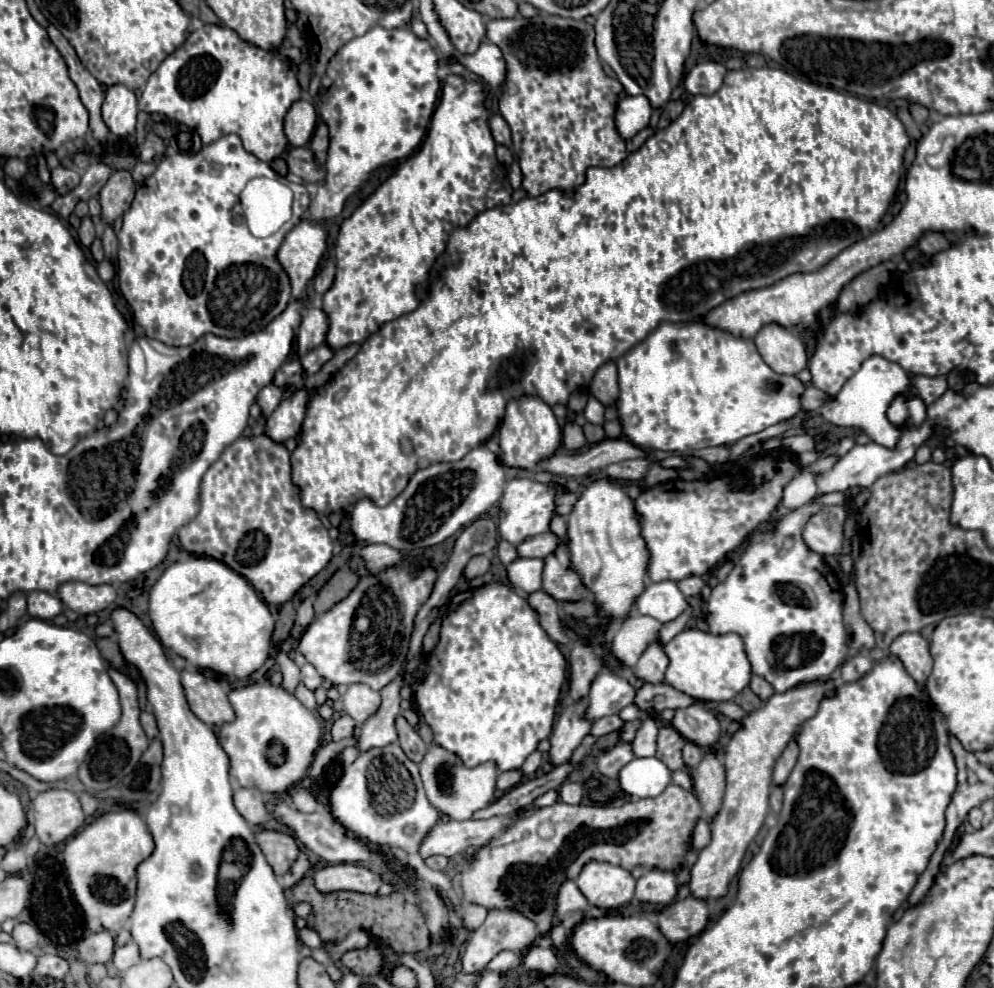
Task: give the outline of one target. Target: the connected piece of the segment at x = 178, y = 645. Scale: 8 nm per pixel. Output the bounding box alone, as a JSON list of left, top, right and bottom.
[149,555,275,679]

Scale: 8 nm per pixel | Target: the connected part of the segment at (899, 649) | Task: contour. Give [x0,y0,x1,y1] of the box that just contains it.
[889,633,933,685]

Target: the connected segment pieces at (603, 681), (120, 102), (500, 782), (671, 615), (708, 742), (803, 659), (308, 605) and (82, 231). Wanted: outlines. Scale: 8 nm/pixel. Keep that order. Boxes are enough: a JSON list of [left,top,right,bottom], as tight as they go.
[[587,671,635,721],[103,85,137,137],[497,771,521,791],[635,581,687,623],[671,707,721,747],[705,503,849,693],[295,599,313,629],[77,215,95,247]]

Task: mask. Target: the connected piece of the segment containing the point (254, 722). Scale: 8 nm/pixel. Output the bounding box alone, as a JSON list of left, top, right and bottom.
[217,683,321,795]

